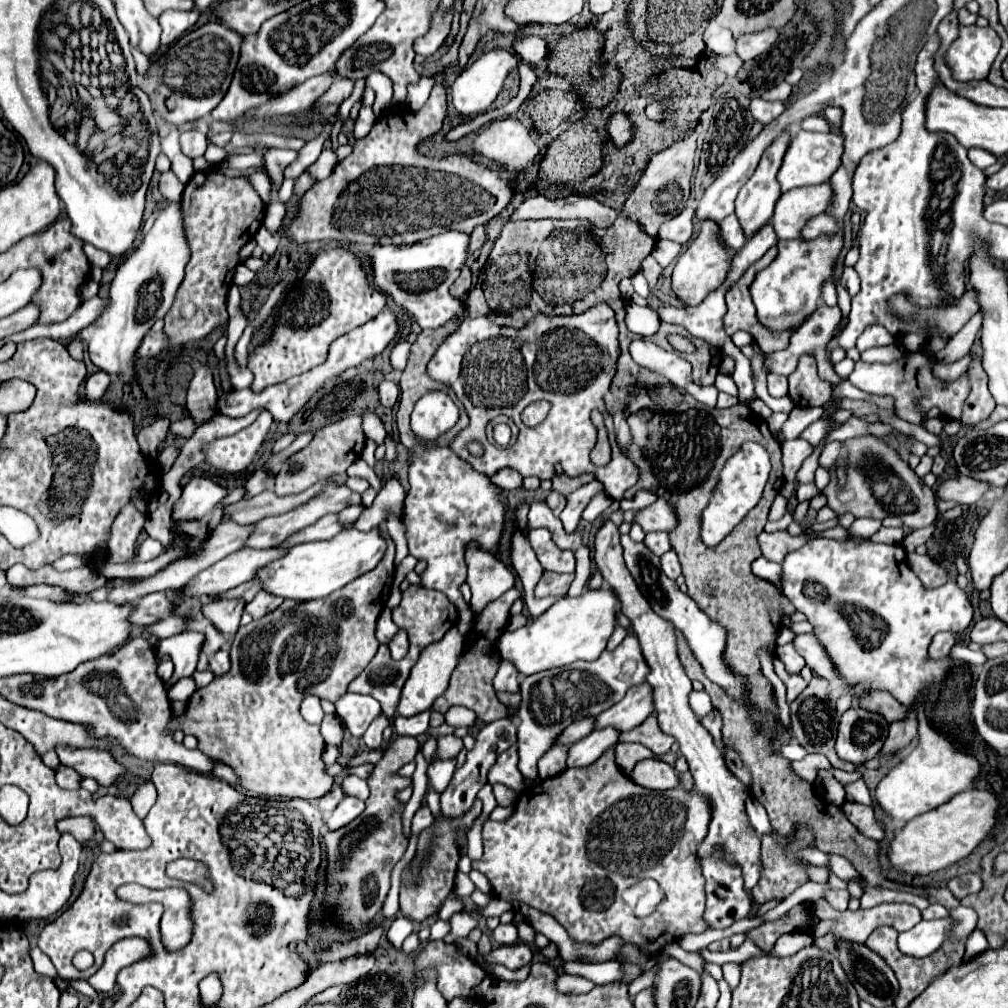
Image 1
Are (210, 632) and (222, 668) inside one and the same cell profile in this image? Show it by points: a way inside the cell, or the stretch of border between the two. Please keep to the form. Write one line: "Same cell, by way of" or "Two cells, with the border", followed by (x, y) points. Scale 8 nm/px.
Two cells, with the border (208, 670), (209, 659), (213, 655), (215, 655), (215, 653), (218, 650), (221, 650), (224, 646), (229, 645)

